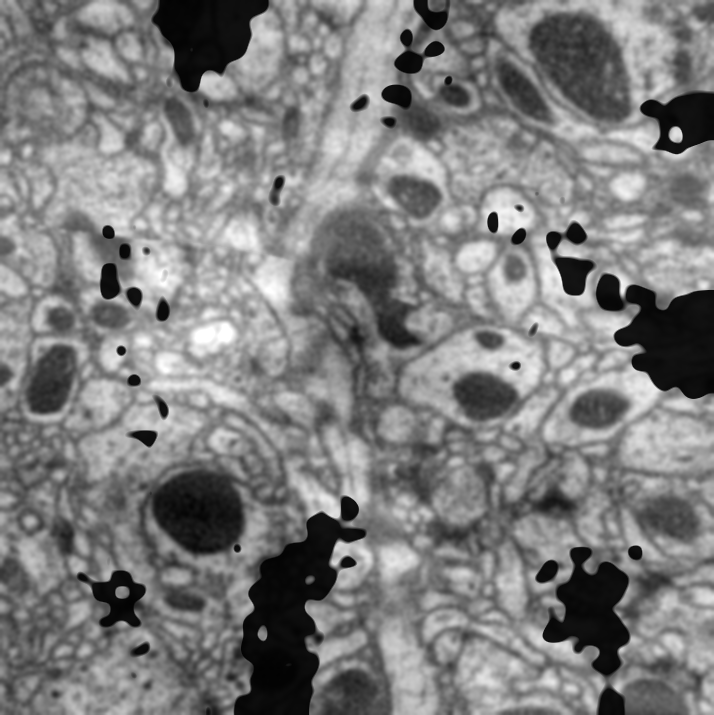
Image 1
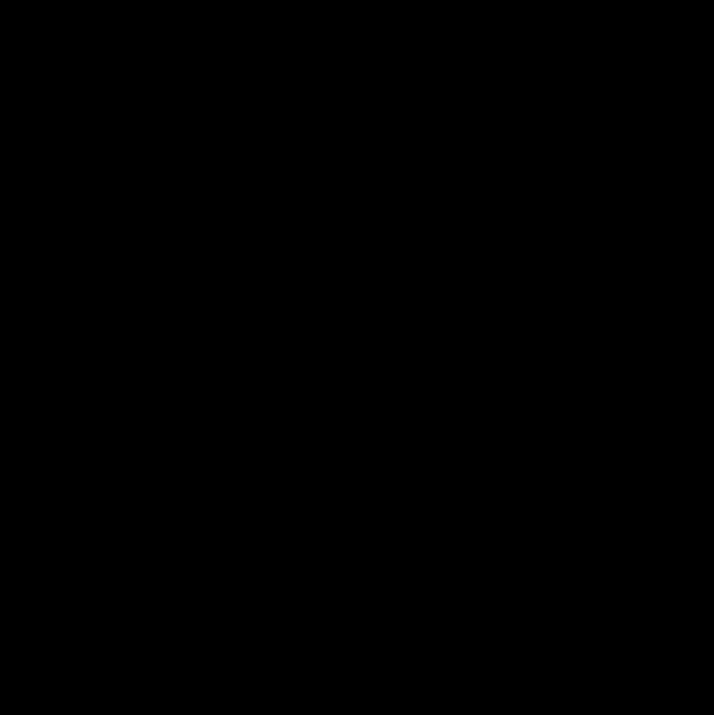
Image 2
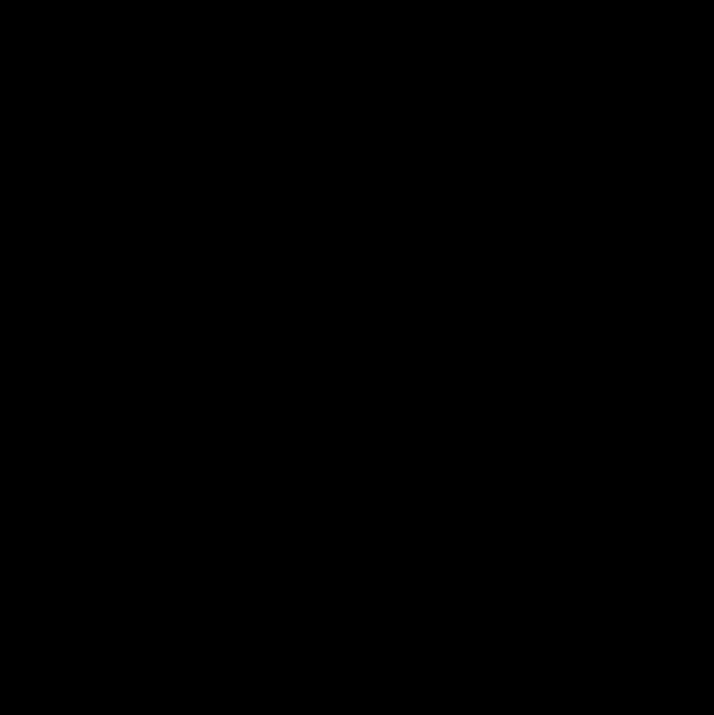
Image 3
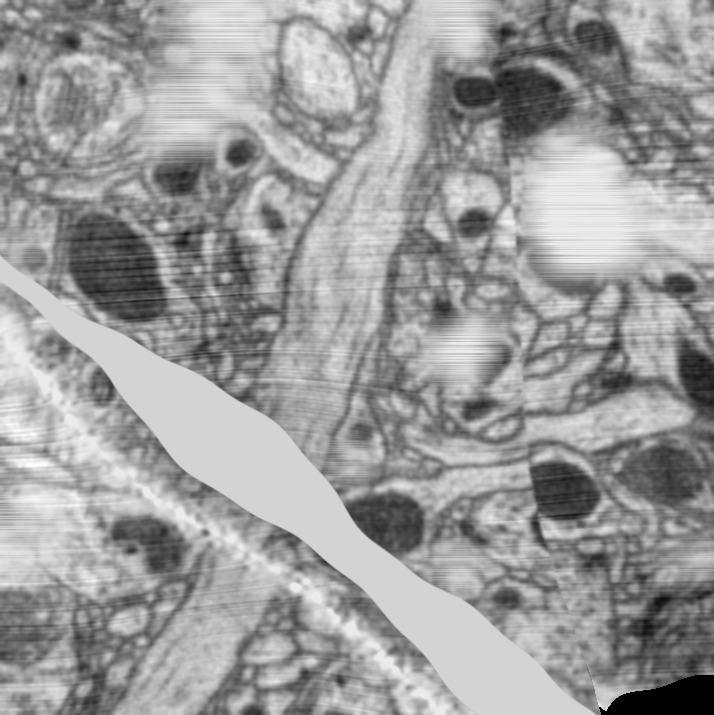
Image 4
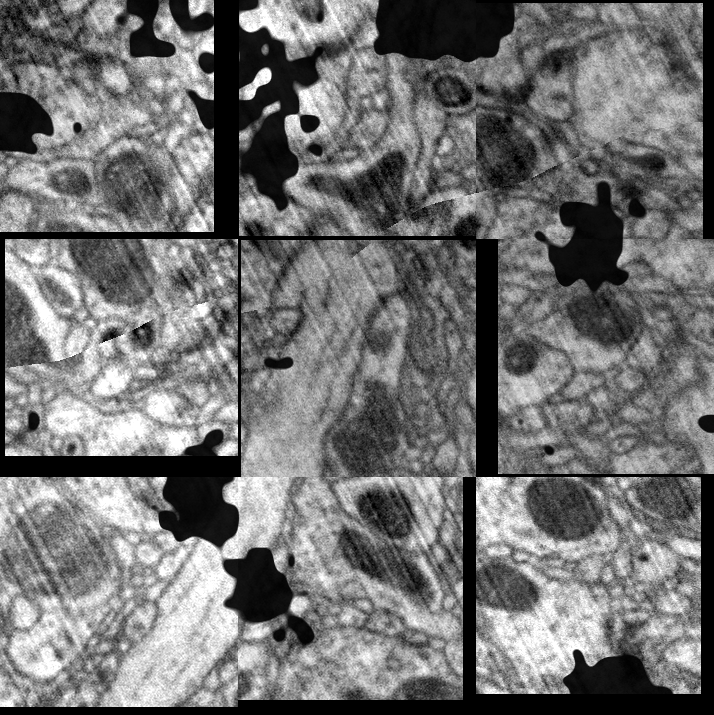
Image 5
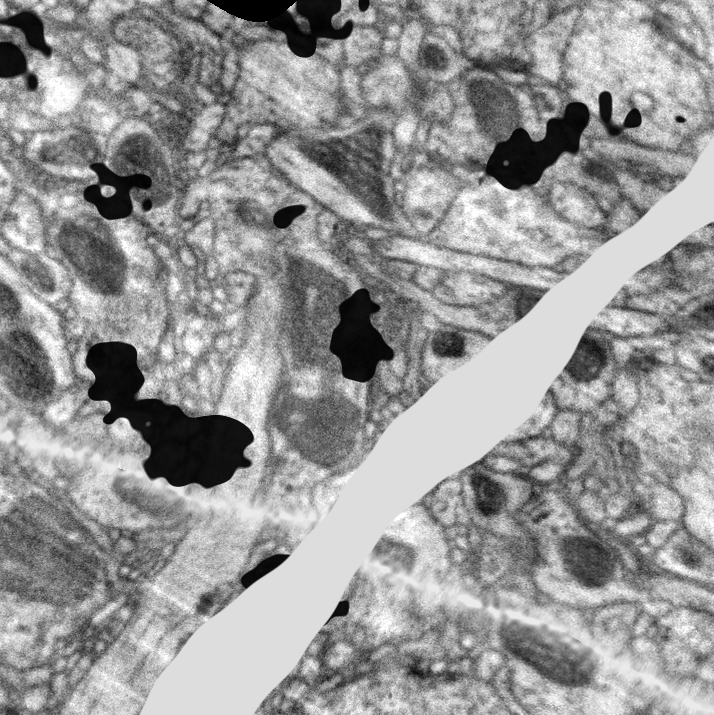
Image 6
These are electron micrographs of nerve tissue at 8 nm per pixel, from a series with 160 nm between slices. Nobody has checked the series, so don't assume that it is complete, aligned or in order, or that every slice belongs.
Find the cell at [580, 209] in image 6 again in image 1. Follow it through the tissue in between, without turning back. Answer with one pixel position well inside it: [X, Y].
[503, 213]

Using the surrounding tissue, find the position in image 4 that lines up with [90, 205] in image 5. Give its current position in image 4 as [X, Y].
[136, 210]

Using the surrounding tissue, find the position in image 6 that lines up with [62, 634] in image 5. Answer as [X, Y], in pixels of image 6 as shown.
[36, 630]

